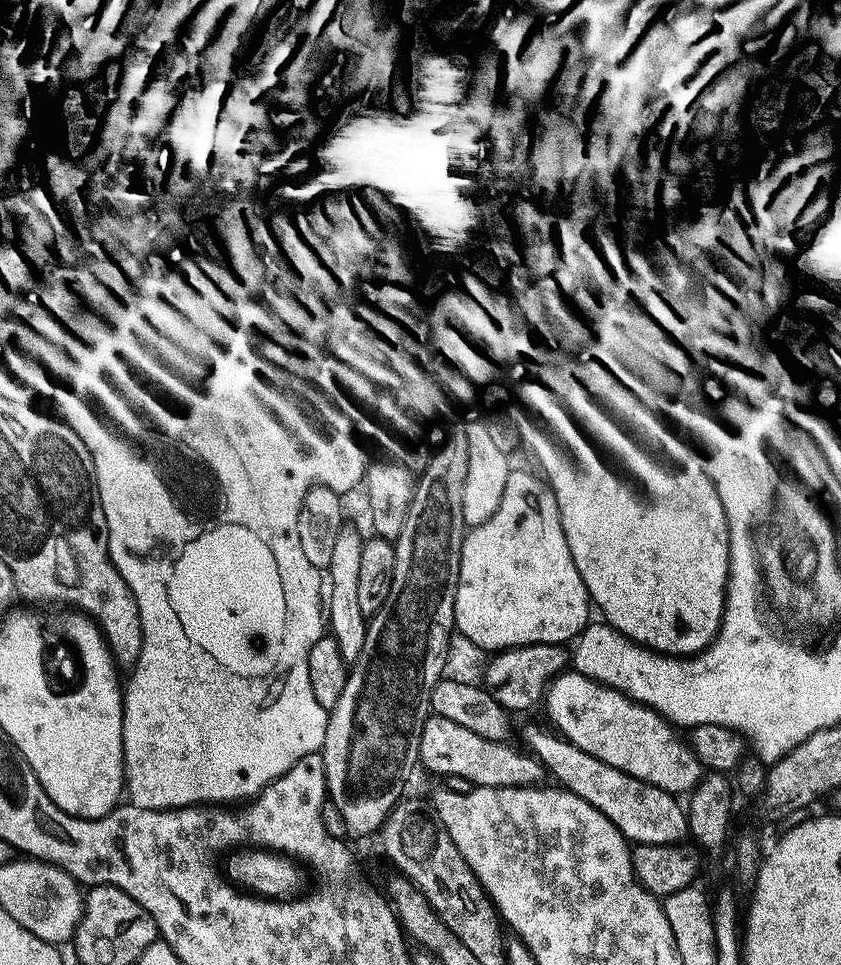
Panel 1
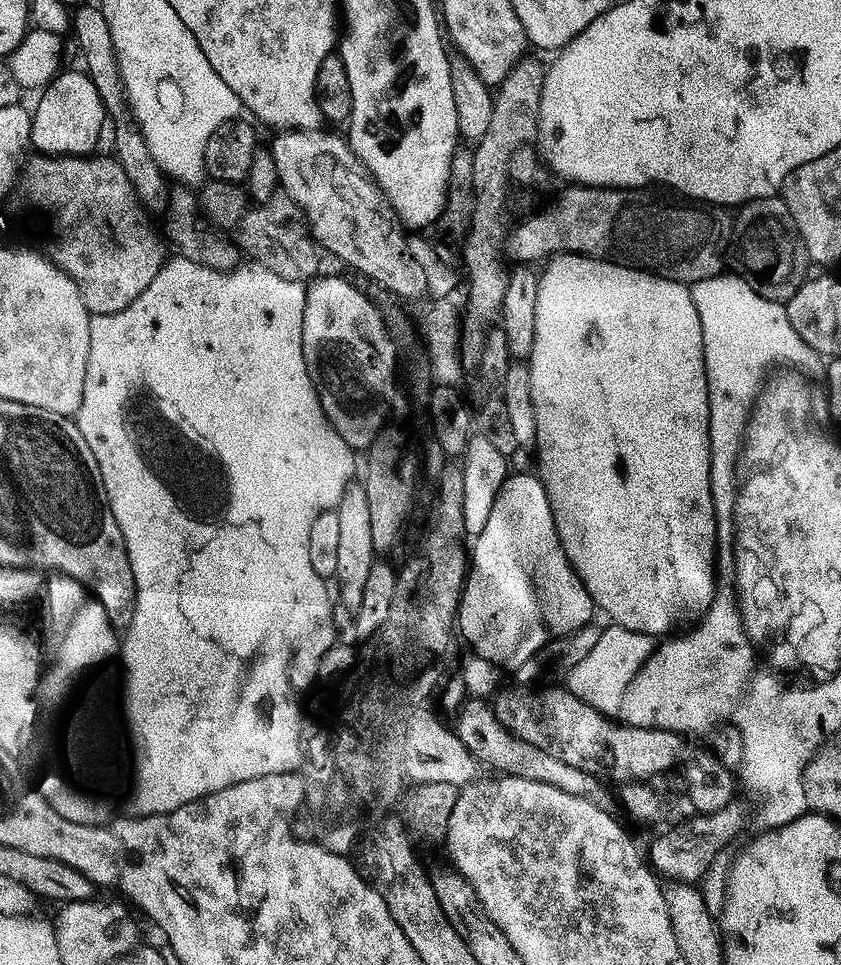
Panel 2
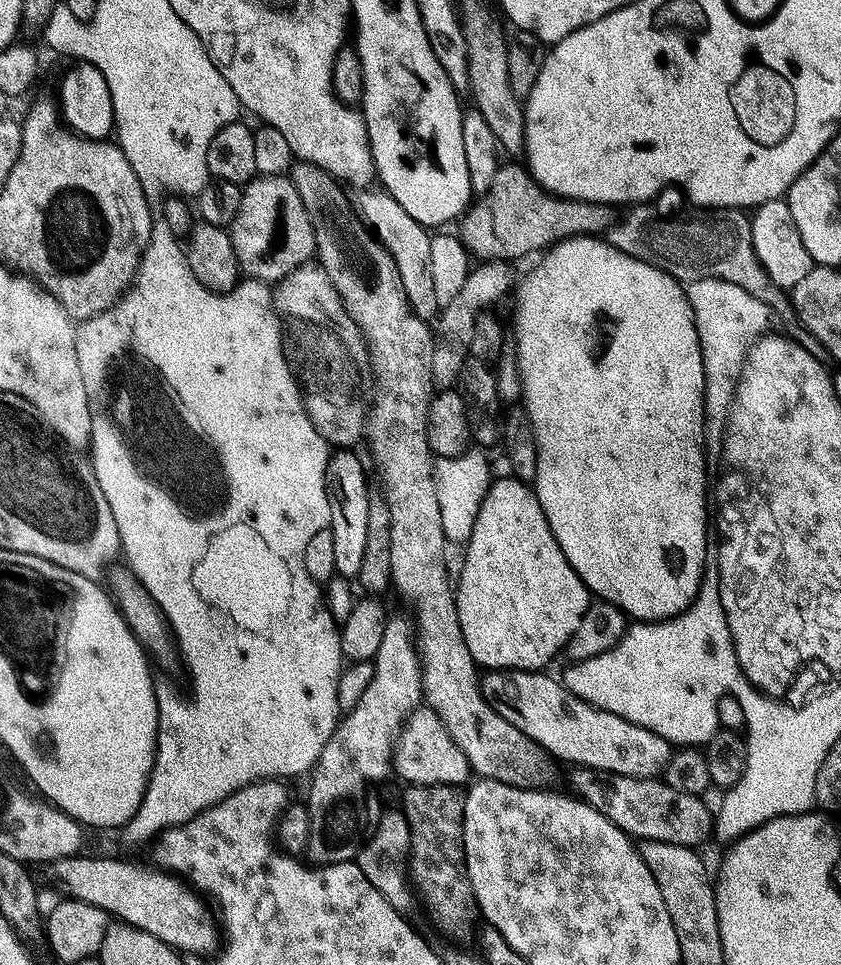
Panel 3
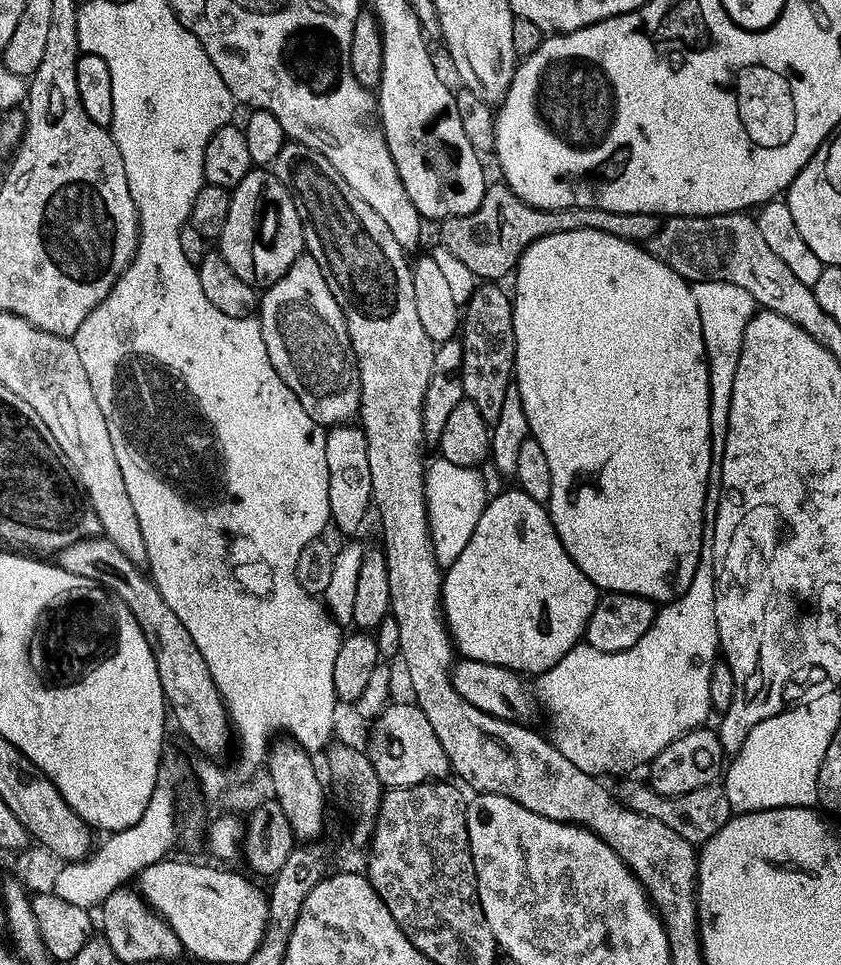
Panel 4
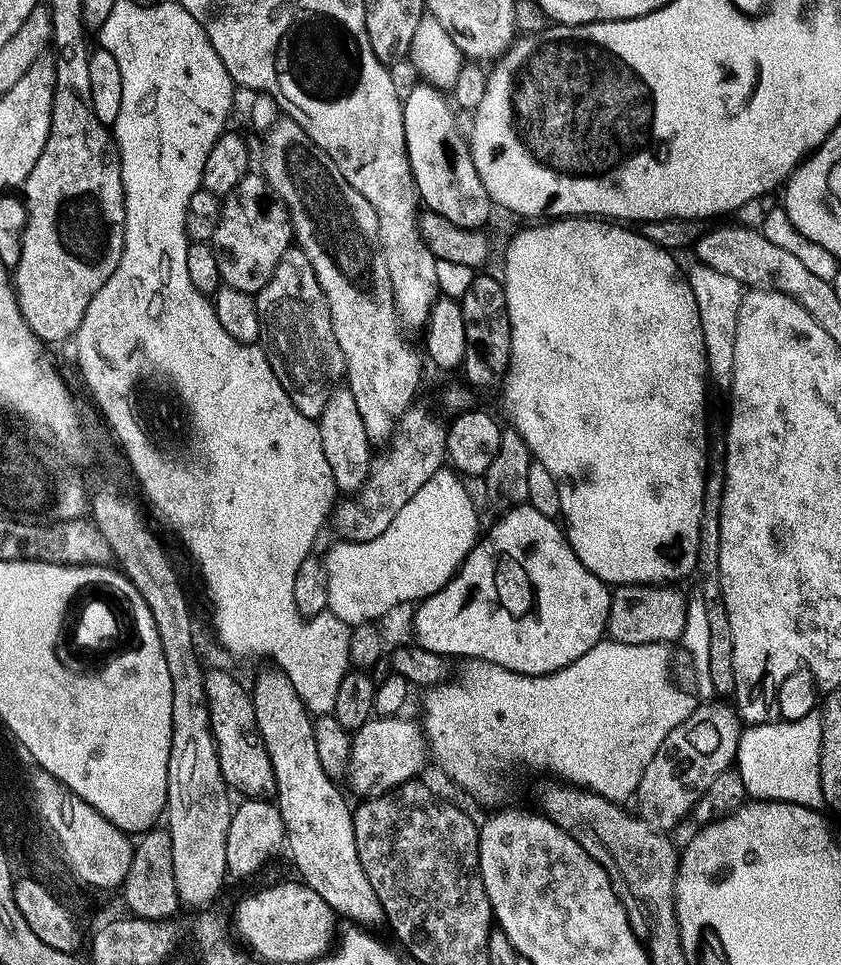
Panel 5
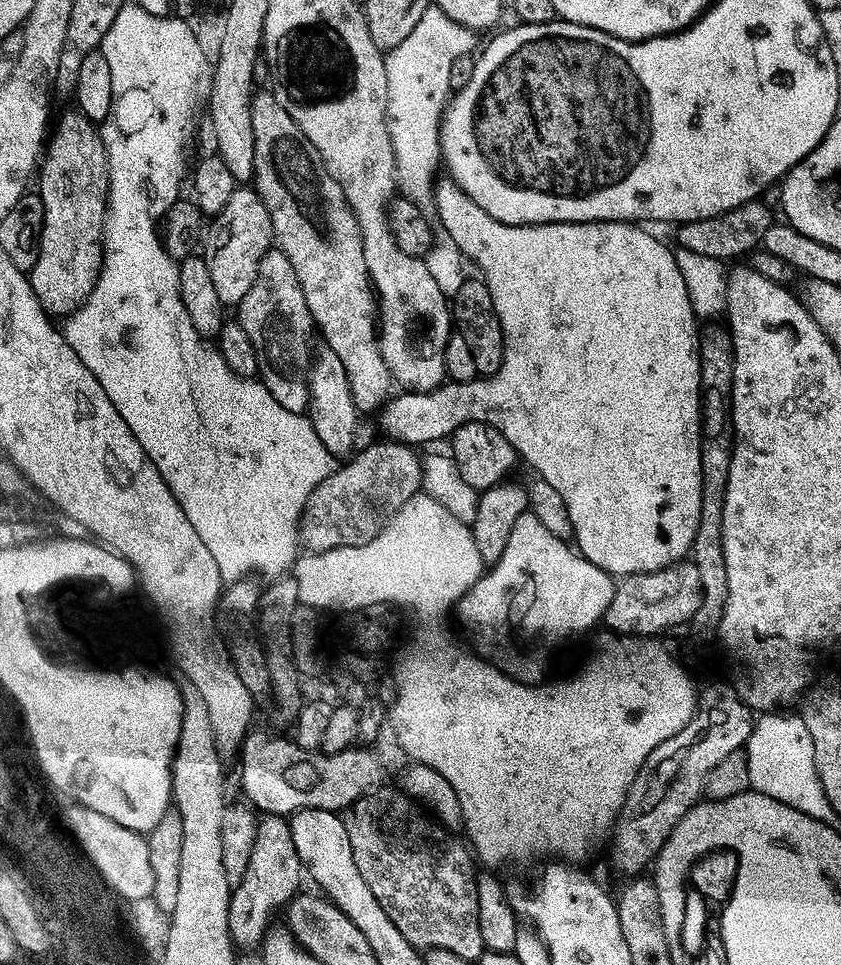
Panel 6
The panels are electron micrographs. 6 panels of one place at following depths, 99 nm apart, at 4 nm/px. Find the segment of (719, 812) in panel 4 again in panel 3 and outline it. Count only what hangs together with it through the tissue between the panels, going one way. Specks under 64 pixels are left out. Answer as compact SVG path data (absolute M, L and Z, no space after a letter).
M573 767L571 771L571 791L637 841L657 840L691 848L699 845L699 840L707 836L709 839L713 831L714 816L711 811L708 813L703 799L674 790L663 778L628 777L584 767Z

